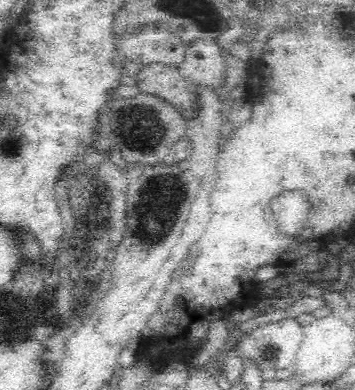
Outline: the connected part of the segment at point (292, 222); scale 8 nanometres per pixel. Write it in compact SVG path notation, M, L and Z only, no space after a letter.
M284 191L272 199L272 213L280 231L288 235L298 235L306 227L310 205L302 191Z

